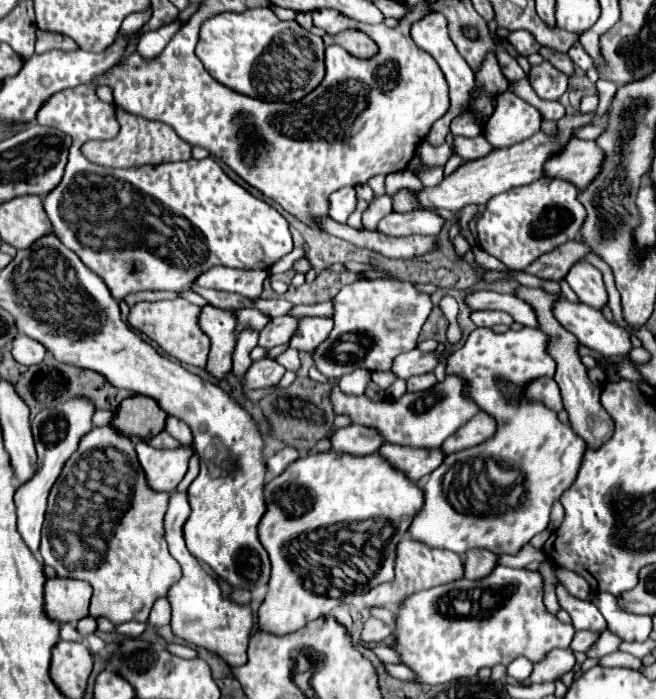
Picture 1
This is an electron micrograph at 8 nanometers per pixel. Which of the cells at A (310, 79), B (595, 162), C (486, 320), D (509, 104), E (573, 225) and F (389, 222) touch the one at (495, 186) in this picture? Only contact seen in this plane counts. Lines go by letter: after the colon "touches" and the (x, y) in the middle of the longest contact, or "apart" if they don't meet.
A: apart
B: touches (555, 155)
C: apart
D: touches (518, 142)
E: touches (512, 188)
F: touches (428, 210)

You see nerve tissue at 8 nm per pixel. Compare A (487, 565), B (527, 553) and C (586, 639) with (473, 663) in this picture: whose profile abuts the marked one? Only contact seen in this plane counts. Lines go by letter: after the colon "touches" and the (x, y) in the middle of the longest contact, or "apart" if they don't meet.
A: touches (480, 578)
B: touches (511, 566)
C: touches (571, 639)

